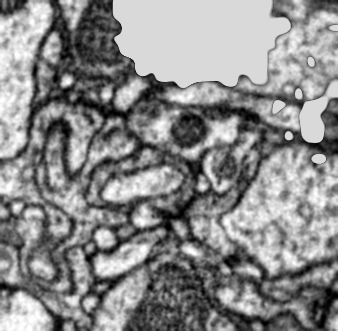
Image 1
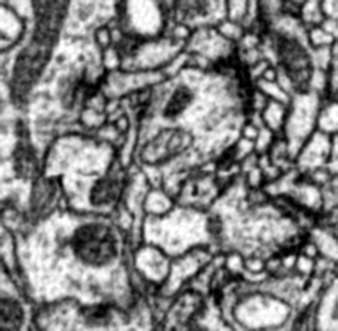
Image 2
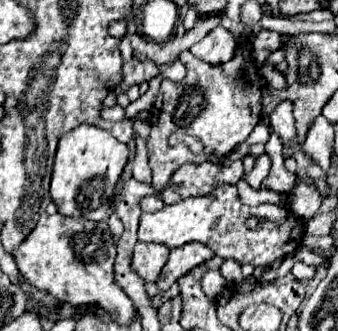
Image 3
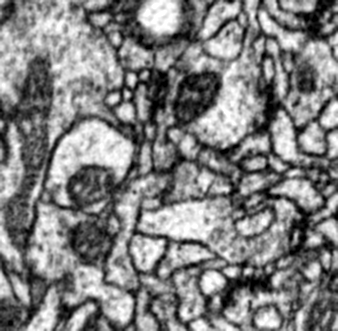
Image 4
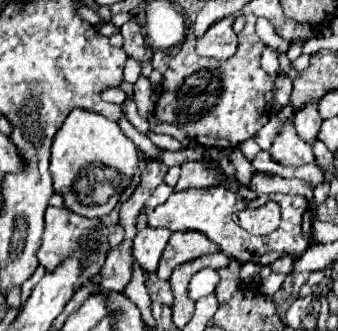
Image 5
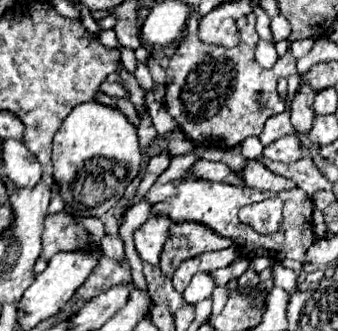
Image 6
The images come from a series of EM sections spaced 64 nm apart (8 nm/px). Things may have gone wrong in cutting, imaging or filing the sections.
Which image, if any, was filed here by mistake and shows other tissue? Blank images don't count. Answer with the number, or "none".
1

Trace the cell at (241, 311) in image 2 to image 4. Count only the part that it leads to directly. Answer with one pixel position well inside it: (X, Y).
(268, 318)

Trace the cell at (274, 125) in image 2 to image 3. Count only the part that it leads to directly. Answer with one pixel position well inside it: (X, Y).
(283, 122)

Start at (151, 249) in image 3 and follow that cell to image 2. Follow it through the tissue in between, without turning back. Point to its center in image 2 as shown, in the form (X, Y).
(149, 261)

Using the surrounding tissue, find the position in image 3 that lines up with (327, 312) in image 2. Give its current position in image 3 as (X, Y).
(318, 316)

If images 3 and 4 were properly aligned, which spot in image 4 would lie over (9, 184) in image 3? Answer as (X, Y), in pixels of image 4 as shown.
(3, 177)

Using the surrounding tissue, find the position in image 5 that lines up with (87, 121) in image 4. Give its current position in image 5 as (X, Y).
(85, 119)

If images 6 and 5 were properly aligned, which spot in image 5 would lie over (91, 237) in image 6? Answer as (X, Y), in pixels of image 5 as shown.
(95, 234)

